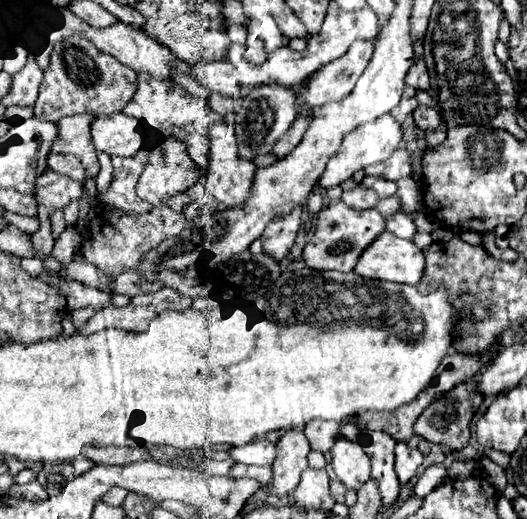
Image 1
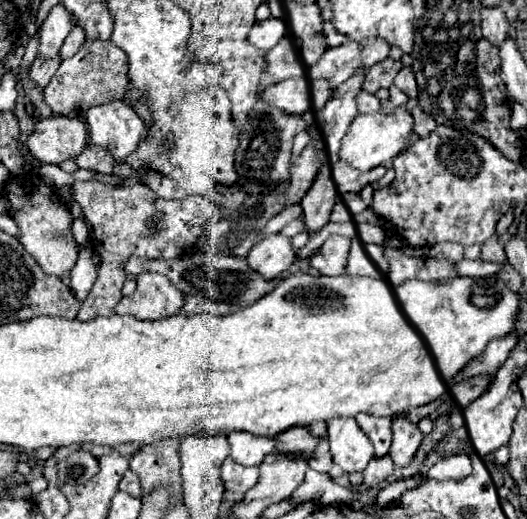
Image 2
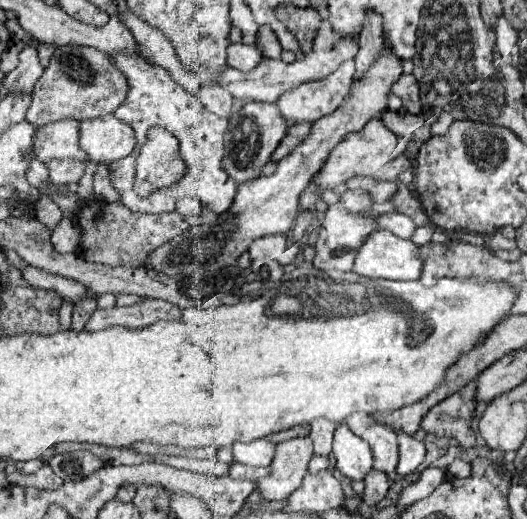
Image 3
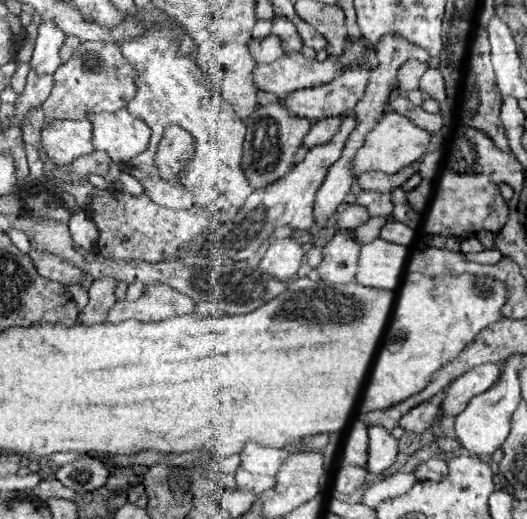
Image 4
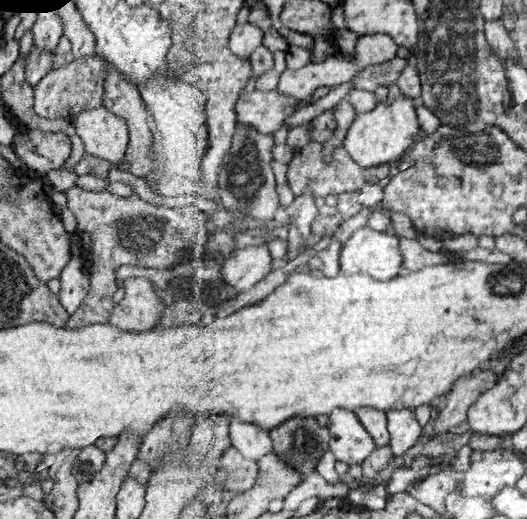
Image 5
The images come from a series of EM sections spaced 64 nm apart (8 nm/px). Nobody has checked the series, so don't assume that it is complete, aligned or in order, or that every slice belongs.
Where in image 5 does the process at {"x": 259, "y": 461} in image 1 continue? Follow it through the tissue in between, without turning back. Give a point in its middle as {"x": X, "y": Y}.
{"x": 253, "y": 443}

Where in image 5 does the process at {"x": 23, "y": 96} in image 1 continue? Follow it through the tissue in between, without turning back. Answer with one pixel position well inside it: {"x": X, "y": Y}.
{"x": 48, "y": 29}

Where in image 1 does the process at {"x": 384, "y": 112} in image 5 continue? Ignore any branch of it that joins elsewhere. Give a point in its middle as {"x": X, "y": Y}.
{"x": 373, "y": 143}

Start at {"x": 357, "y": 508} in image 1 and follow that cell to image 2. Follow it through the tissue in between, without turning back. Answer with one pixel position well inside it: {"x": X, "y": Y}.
{"x": 377, "y": 471}

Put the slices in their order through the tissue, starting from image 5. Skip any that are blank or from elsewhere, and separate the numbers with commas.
5, 2, 4, 3, 1

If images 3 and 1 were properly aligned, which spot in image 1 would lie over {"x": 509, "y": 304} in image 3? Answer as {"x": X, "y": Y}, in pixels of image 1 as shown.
{"x": 504, "y": 305}

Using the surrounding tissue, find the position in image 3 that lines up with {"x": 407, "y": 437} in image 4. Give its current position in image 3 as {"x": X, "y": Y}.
{"x": 431, "y": 434}

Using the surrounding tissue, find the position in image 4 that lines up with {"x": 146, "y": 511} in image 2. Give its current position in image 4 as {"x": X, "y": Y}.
{"x": 158, "y": 517}

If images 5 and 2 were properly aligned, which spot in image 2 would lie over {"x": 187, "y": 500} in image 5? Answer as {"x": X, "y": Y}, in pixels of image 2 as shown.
{"x": 183, "y": 504}

